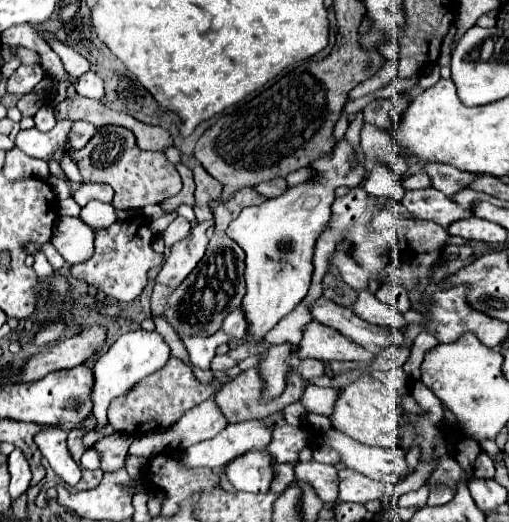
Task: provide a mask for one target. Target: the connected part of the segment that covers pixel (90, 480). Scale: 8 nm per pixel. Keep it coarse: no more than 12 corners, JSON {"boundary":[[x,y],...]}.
{"boundary":[[83,469],[83,477],[77,491],[85,491],[87,487],[99,485],[103,471]]}

